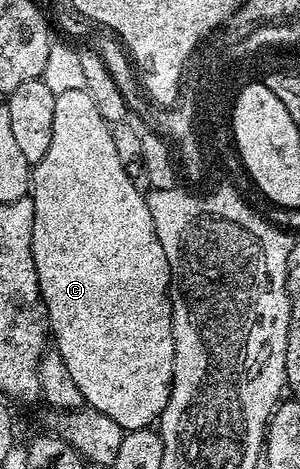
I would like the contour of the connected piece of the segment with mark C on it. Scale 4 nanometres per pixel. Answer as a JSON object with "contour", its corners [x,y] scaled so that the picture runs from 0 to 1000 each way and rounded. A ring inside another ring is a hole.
{"contour":[[[223,192],[187,200],[167,320],[153,320],[153,337],[140,337],[103,360],[100,416],[113,431],[107,548],[127,584],[133,625],[160,663],[160,697],[180,719],[183,748],[207,755],[207,772],[220,772],[233,800],[247,804],[247,817],[257,819],[260,832],[273,832],[273,849],[290,868],[340,874],[340,883],[367,883],[367,891],[380,891],[380,900],[393,900],[393,908],[417,921],[517,906],[573,838],[587,736],[573,710],[573,633],[560,627],[573,595],[553,559],[553,533],[540,533],[540,516],[527,516],[483,412],[457,401],[453,388],[433,382],[420,362],[407,362],[407,345],[393,345],[393,320],[380,320],[373,273],[340,252],[340,243],[327,243],[327,226],[313,226],[313,209],[300,209],[290,192]]]}

